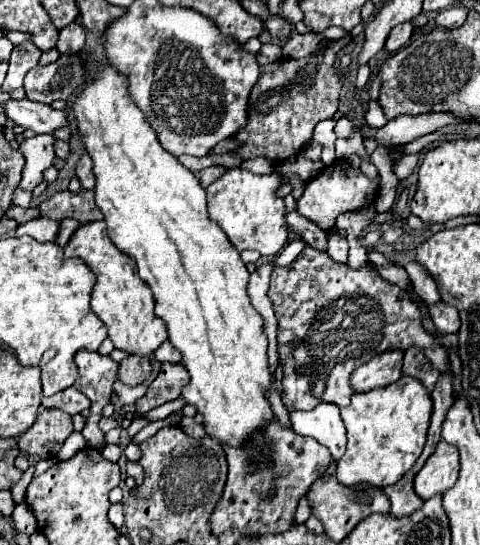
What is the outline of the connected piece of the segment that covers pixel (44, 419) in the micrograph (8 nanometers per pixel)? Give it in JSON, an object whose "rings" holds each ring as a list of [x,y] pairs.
{"rings":[[[41,409],[35,423],[17,439],[23,453],[53,459],[65,439],[73,433],[71,415],[59,409]]]}

